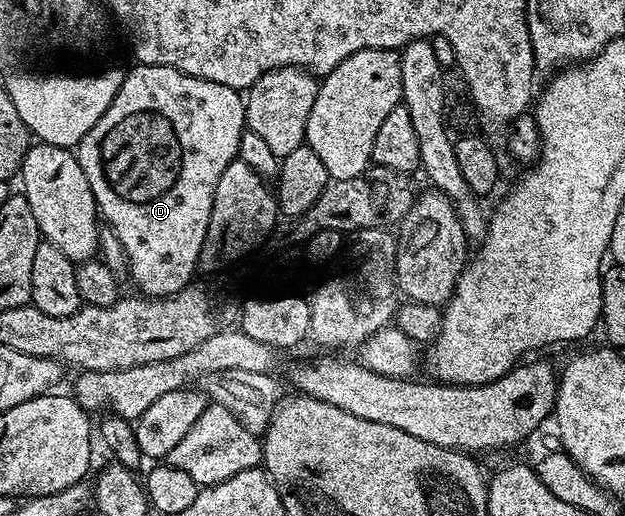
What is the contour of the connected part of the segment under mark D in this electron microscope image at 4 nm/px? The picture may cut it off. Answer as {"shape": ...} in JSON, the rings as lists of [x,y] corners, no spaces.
{"shape":[[[139,64],[133,65],[133,70],[129,69],[124,75],[122,84],[118,88],[118,96],[114,96],[114,100],[110,104],[110,108],[106,108],[106,112],[102,116],[102,120],[98,120],[98,124],[94,124],[94,128],[90,128],[90,132],[86,132],[86,136],[80,142],[80,145],[75,147],[74,153],[76,158],[82,164],[82,172],[86,172],[86,180],[90,180],[90,192],[94,192],[94,200],[96,201],[96,209],[99,217],[103,219],[105,223],[116,233],[118,240],[122,244],[124,254],[128,257],[127,269],[132,270],[132,278],[141,286],[145,295],[153,298],[167,298],[171,295],[177,294],[182,287],[189,285],[197,277],[196,266],[201,265],[200,253],[204,250],[204,241],[208,235],[208,225],[210,224],[210,212],[214,208],[214,188],[218,188],[218,180],[222,176],[222,172],[226,172],[226,168],[232,162],[237,161],[238,158],[238,144],[240,143],[240,137],[244,135],[246,129],[246,123],[244,120],[244,103],[245,99],[242,97],[241,91],[230,88],[226,84],[214,84],[214,80],[202,80],[201,78],[195,78],[189,74],[183,74],[178,72],[174,68],[166,68],[165,66],[142,66]]]}

